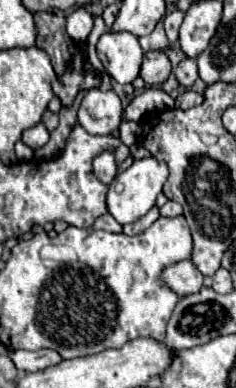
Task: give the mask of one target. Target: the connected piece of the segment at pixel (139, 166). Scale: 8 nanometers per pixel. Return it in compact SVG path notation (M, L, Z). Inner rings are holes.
M154 157L148 159L138 159L134 161L126 171L120 171L114 181L110 183L110 191L108 191L108 213L122 225L132 223L136 219L140 219L142 215L146 215L154 203L158 193L162 193L162 187L168 179L168 165L162 161L156 161Z

